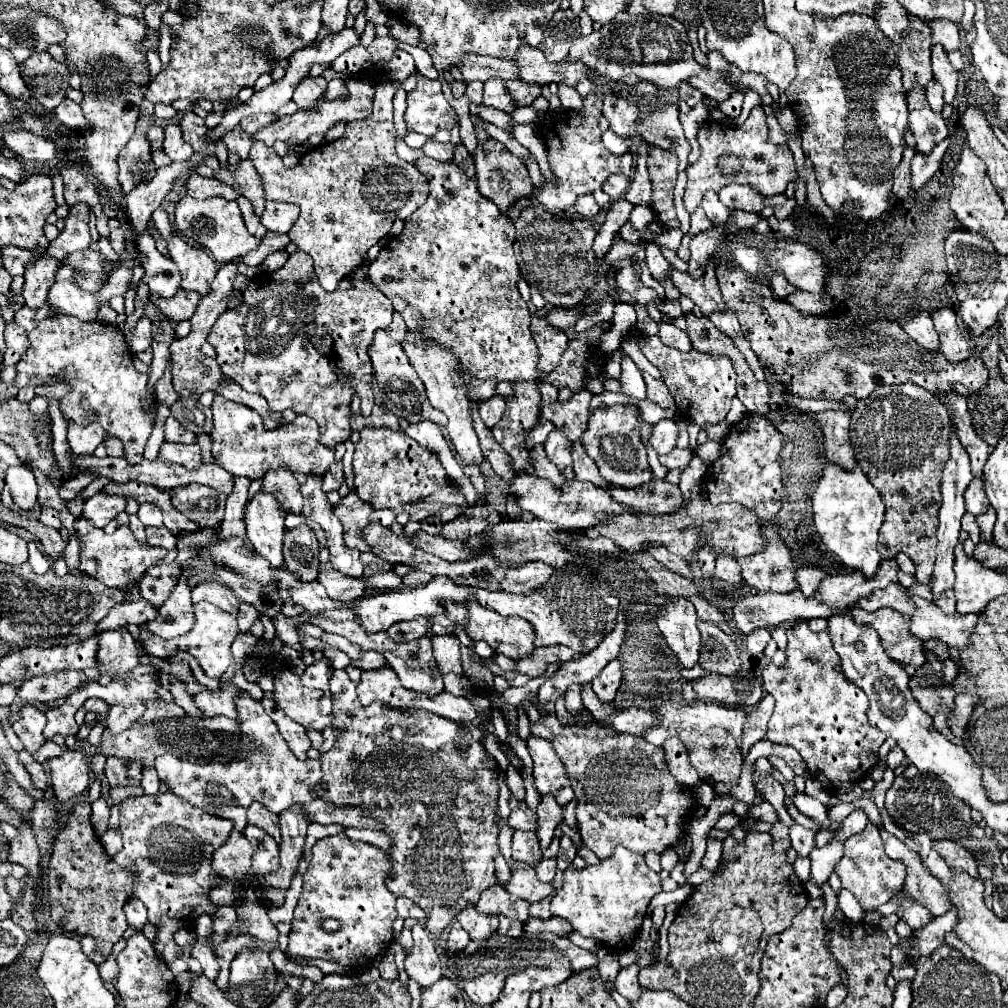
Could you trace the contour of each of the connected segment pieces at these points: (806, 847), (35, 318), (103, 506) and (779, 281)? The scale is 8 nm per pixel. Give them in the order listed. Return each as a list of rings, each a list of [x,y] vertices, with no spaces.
[[[794,822],[794,824],[790,826],[790,840],[792,840],[794,850],[796,850],[800,856],[808,856],[808,854],[814,850],[814,846],[816,846],[816,832]]]
[[[22,306],[22,308],[14,314],[14,322],[16,322],[18,326],[22,326],[26,332],[30,332],[30,330],[36,328],[36,324],[38,324],[40,320],[44,320],[44,318],[48,318],[48,316],[50,316],[48,306],[40,308],[40,310],[30,310],[28,306]]]
[[[98,492],[84,502],[82,518],[88,520],[96,528],[104,528],[124,508],[126,508],[126,498]]]
[[[772,276],[772,278],[770,278],[770,286],[772,286],[772,292],[774,292],[778,298],[784,298],[784,296],[796,292],[796,290],[784,280],[784,276]]]

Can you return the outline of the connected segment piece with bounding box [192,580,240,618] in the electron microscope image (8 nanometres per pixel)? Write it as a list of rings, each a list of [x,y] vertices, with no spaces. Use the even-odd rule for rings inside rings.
[[[202,580],[198,582],[194,588],[192,588],[192,602],[210,602],[218,608],[222,608],[224,612],[228,612],[230,616],[238,616],[238,606],[240,606],[240,600],[234,596],[234,592],[218,582],[212,582],[212,580]]]

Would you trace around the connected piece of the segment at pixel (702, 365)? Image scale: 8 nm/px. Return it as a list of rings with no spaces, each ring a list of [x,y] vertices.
[[[640,336],[638,344],[644,356],[662,372],[662,378],[672,398],[676,400],[676,406],[680,410],[686,410],[690,420],[698,422],[700,426],[718,424],[724,420],[730,410],[730,400],[736,396],[736,372],[728,356],[704,354],[698,350],[680,352],[662,344],[658,336]]]

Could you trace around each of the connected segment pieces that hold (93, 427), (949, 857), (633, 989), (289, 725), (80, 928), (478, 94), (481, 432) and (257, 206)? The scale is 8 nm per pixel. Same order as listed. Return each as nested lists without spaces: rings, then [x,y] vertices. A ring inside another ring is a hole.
[[[68,424],[68,444],[76,454],[92,454],[104,440],[104,428],[100,424]]]
[[[936,840],[934,842],[934,848],[938,850],[938,854],[946,860],[946,864],[954,870],[960,870],[960,872],[968,872],[972,878],[978,878],[978,870],[976,870],[976,858],[974,854],[964,848],[962,844],[954,842],[954,840]]]
[[[632,964],[632,966],[626,966],[618,972],[616,980],[614,980],[614,988],[616,992],[620,992],[624,998],[628,1000],[636,1000],[640,996],[640,984],[638,984],[638,972],[640,972],[640,966],[638,964]]]
[[[260,700],[266,708],[266,712],[270,714],[270,718],[278,724],[278,730],[282,734],[282,738],[288,742],[290,750],[294,752],[294,756],[298,760],[306,760],[306,752],[310,748],[310,738],[306,736],[306,730],[302,730],[302,724],[296,724],[292,718],[288,718],[272,700]]]
[[[80,802],[76,804],[76,810],[68,816],[66,824],[60,829],[60,842],[54,842],[53,850],[48,864],[48,902],[50,902],[50,916],[52,920],[66,932],[78,932],[82,936],[94,936],[96,938],[96,950],[104,956],[110,954],[112,946],[122,938],[122,932],[128,928],[124,904],[132,898],[134,886],[138,882],[138,872],[130,866],[116,864],[106,850],[100,844],[100,838],[96,836],[96,830],[90,822],[90,804]]]
[[[473,81],[467,84],[465,94],[470,98],[473,99],[476,103],[482,102],[483,96],[483,83],[480,81]]]
[[[472,404],[472,406],[470,406],[470,414],[472,414],[472,420],[474,420],[474,430],[476,430],[478,438],[480,438],[480,448],[482,448],[482,452],[484,452],[486,460],[492,464],[494,472],[496,472],[502,480],[506,480],[508,476],[514,476],[516,472],[510,468],[510,462],[508,462],[508,458],[506,458],[508,454],[506,454],[506,452],[500,448],[500,444],[494,440],[490,428],[486,428],[486,426],[482,424],[482,420],[480,420],[480,416],[478,416],[478,404]]]
[[[240,160],[240,168],[236,174],[232,174],[232,170],[228,170],[228,168],[216,170],[216,178],[226,182],[228,186],[236,188],[236,192],[240,192],[242,196],[246,196],[252,202],[254,212],[258,216],[264,212],[264,202],[266,202],[264,186],[262,186],[260,174],[254,170],[250,160]]]

